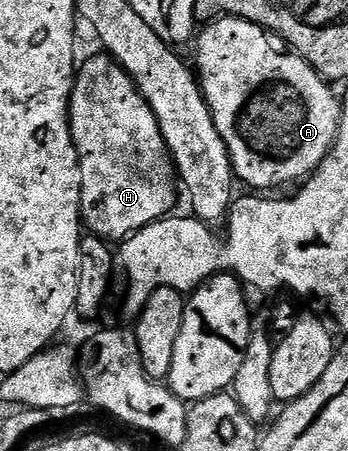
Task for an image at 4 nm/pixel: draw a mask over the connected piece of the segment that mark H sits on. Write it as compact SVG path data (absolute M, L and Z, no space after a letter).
M107 53L92 55L88 60L79 64L76 81L72 84L72 102L68 105L68 118L72 124L72 140L76 146L76 152L80 158L80 217L83 226L91 234L96 235L105 241L123 241L132 234L133 231L141 231L146 225L156 223L159 219L173 214L172 206L176 203L176 185L178 189L178 176L176 168L173 166L173 159L168 152L166 141L163 140L162 130L155 119L150 105L144 100L142 93L136 87L135 81L128 75L126 69L117 63Z

